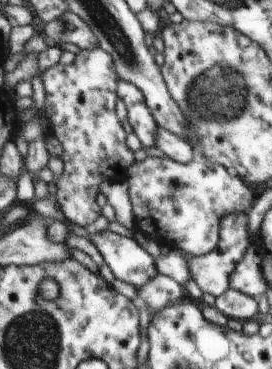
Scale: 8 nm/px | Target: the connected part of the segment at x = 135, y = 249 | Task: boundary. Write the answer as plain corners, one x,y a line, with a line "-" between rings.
91,229
90,241
99,250
107,266
117,279
135,287
147,284
159,274
155,259
135,239
127,238
112,230

